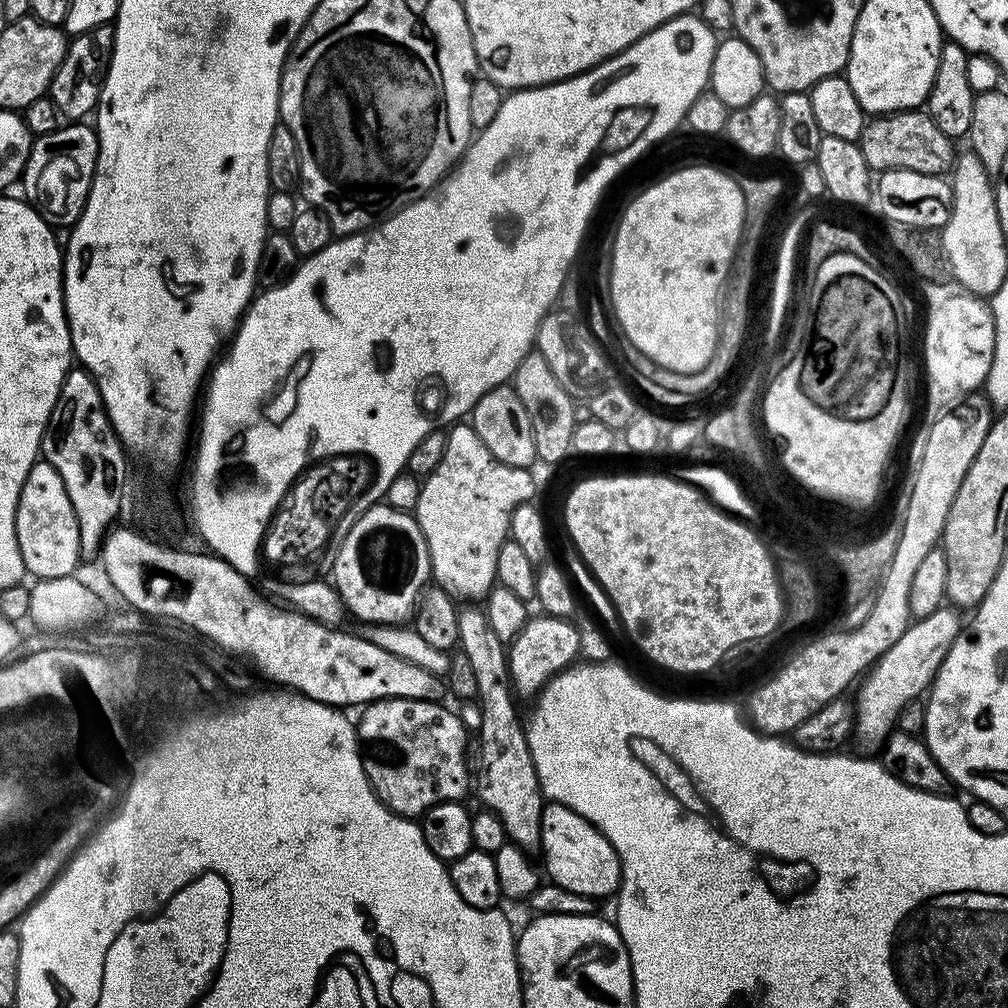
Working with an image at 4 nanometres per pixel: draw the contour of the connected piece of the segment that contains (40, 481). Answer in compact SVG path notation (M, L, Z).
M43 460L30 468L15 512L15 536L25 571L35 579L73 575L81 561L78 522L58 472Z

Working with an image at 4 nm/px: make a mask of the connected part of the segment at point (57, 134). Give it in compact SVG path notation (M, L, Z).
M68 122L50 134L33 139L22 177L22 196L53 229L68 230L78 222L88 201L99 149L96 129L88 122Z

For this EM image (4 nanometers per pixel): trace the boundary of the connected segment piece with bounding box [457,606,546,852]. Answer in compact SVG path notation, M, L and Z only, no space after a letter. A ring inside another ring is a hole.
M476 606L463 607L458 612L460 650L468 656L477 684L480 704L478 752L480 772L474 780L474 790L483 804L503 824L509 841L527 852L540 848L541 812L546 800L537 778L530 754L527 731L518 720L508 673L505 645L495 637L483 611ZM463 608L466 608L463 610ZM534 849L534 850L533 850Z

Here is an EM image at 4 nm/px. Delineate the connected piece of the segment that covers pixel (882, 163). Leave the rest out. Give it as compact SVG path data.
M922 110L877 115L865 123L858 141L861 154L873 173L908 169L931 176L941 176L951 171L956 157L952 144L953 139L944 135Z

